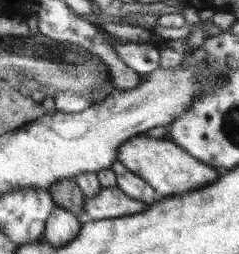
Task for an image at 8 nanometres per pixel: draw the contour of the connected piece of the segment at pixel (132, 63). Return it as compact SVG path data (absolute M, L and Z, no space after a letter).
M116 42L111 48L115 50L123 62L127 63L129 68L135 69L143 76L143 80L150 72L160 67L161 55L157 46L144 43L120 44Z

